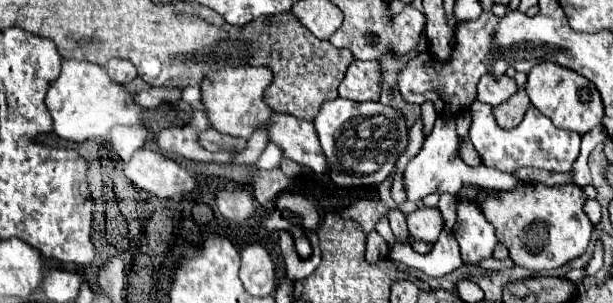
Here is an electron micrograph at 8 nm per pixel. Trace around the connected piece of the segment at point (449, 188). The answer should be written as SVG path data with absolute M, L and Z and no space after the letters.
M439 115L435 121L435 129L429 133L429 137L425 137L425 145L421 147L419 155L413 157L405 169L405 187L407 187L407 197L411 201L421 201L431 193L459 195L463 185L465 187L483 185L503 191L515 191L516 187L521 185L521 179L511 174L483 165L474 168L465 165L459 155L459 145L461 145L461 137L457 133L457 115Z

